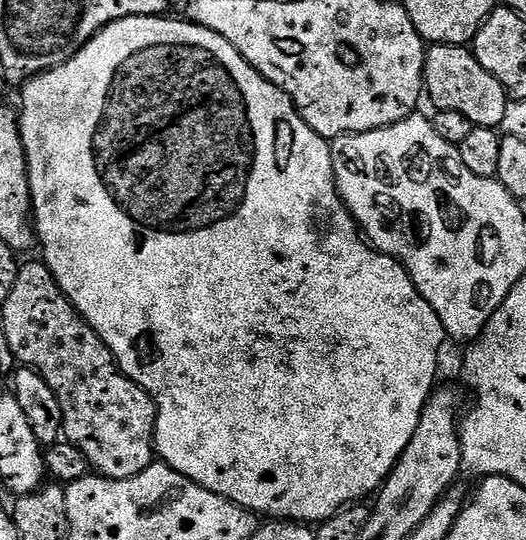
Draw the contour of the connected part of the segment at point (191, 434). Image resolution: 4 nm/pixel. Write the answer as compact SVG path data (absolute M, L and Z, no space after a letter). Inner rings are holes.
M130 16L129 18L119 18L118 21L99 30L73 58L66 60L60 66L55 66L53 70L47 70L46 73L40 74L36 78L29 78L27 82L23 83L24 107L18 110L18 121L24 155L28 158L28 184L32 193L34 229L39 249L44 249L42 261L54 276L56 283L60 285L60 291L71 300L73 308L91 324L96 335L110 348L112 357L116 359L116 365L120 367L122 373L130 380L137 382L142 389L147 390L148 395L156 403L156 445L154 450L159 461L174 468L174 472L194 480L202 488L223 498L228 498L244 510L251 510L253 515L265 514L263 517L268 520L319 524L330 516L334 516L338 511L364 500L367 494L375 495L387 480L390 471L395 468L406 444L410 444L410 440L414 436L414 428L418 428L418 420L437 385L437 383L435 384L436 361L440 358L440 345L446 342L444 325L438 312L434 312L434 308L430 308L428 301L420 295L404 265L388 254L380 253L362 237L360 227L356 225L355 218L348 211L348 205L341 198L340 190L336 187L329 139L318 136L318 132L314 132L314 128L310 128L306 124L306 120L302 120L291 96L286 91L278 89L273 82L267 82L229 42L222 40L222 36L218 36L218 32L210 32L187 20L179 22L178 19L172 17Z

